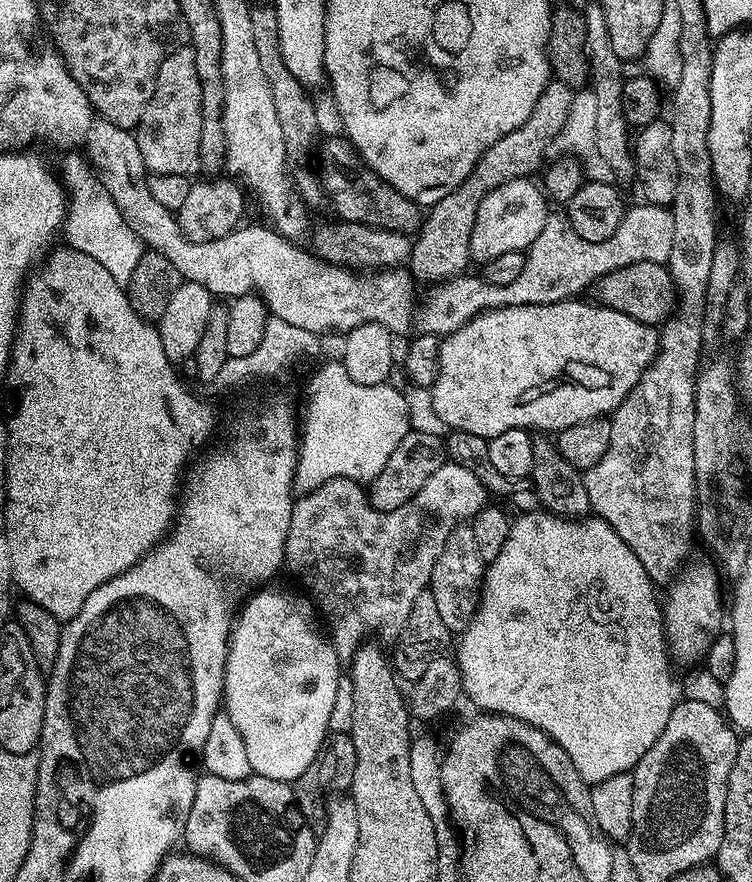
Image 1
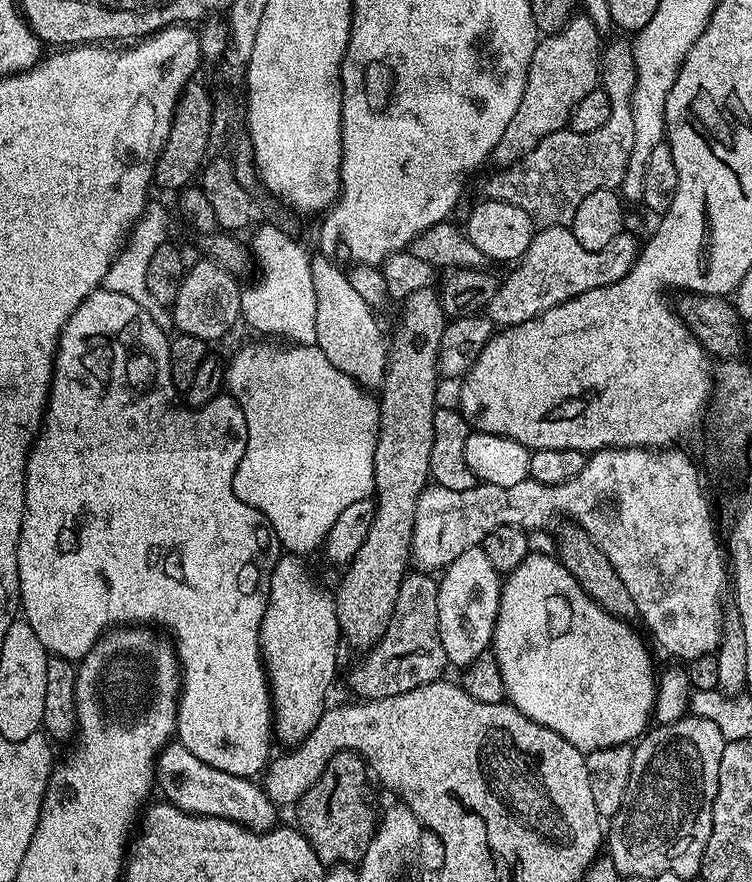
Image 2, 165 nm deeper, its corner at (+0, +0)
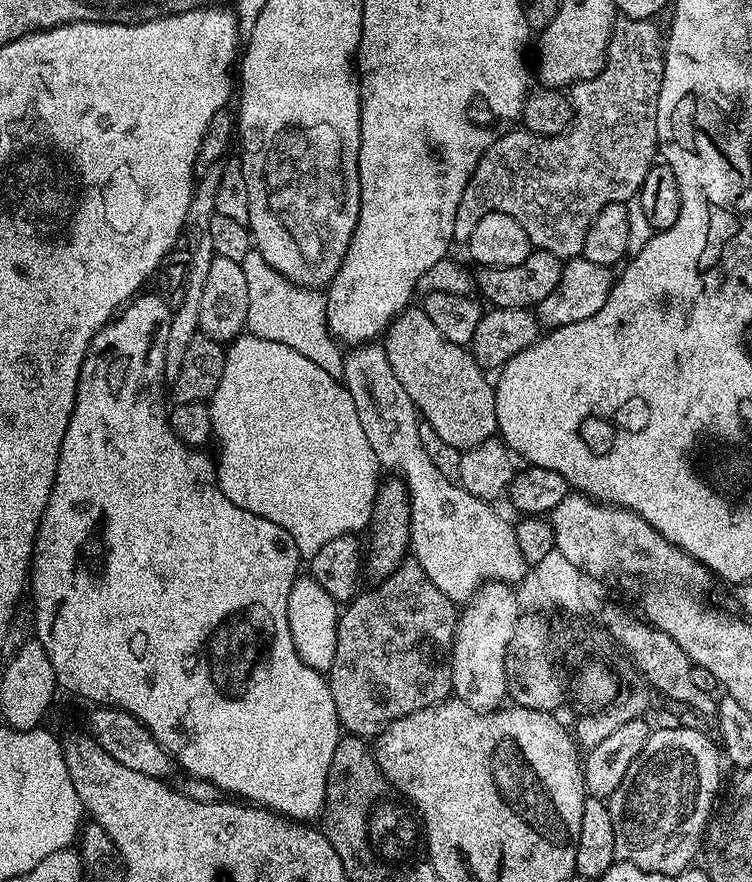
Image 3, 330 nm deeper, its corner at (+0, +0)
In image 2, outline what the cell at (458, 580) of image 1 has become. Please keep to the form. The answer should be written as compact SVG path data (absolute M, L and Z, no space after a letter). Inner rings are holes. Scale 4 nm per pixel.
M483 547L462 550L454 562L443 569L438 580L438 630L442 638L442 650L446 650L449 665L457 664L460 670L473 664L483 652L492 646L496 629L502 573L494 570Z

